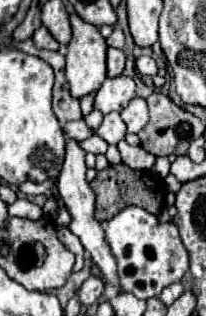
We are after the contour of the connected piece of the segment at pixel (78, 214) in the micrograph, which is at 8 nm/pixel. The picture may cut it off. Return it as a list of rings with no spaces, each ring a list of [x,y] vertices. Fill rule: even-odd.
[[[68,139],[66,141],[66,161],[64,161],[64,167],[60,171],[60,177],[58,177],[58,193],[64,201],[64,205],[68,207],[70,215],[72,215],[72,223],[70,223],[70,231],[80,239],[80,243],[84,245],[84,249],[90,253],[92,261],[98,265],[98,269],[102,271],[104,275],[104,281],[108,285],[114,285],[118,287],[118,291],[122,293],[122,287],[118,283],[118,273],[116,273],[116,259],[106,243],[106,235],[104,235],[104,229],[102,229],[102,223],[96,221],[94,217],[94,191],[90,189],[88,181],[86,181],[86,163],[84,163],[84,151],[78,147],[78,143],[74,139]]]

